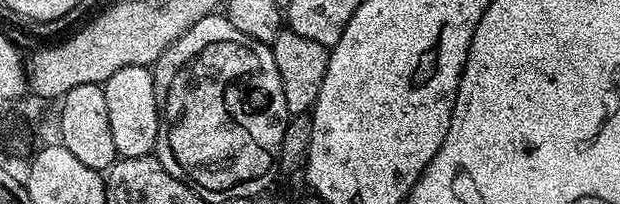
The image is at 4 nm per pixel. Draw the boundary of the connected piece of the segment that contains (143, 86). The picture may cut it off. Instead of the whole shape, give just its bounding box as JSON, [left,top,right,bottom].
[104,66,158,158]

